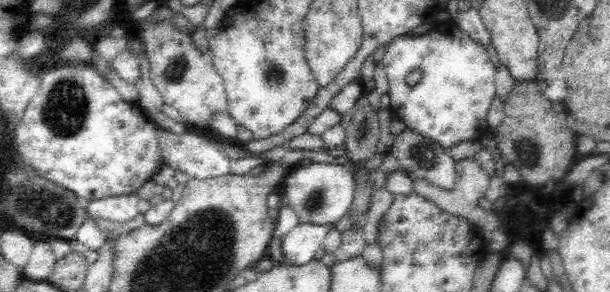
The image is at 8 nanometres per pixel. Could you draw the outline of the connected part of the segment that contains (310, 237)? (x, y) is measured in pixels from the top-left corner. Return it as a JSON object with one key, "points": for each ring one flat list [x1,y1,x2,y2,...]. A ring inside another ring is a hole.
{"points":[[300,223,281,238,283,263,302,265,312,262,316,252,323,246,325,234,334,227,334,224,324,226,312,223]]}

